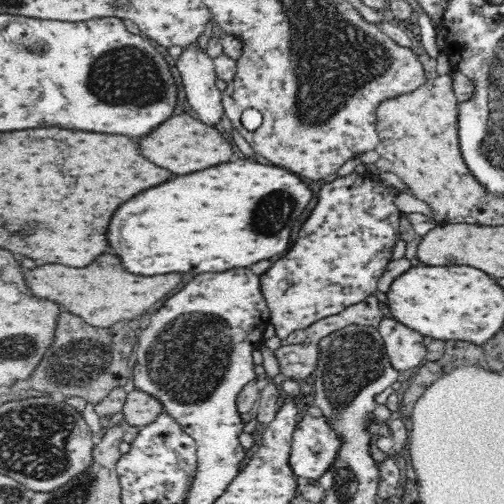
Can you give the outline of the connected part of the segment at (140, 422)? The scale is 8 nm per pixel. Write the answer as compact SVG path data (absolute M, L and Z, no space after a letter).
M140 389L130 391L126 399L121 412L124 414L123 422L127 426L141 428L165 412L163 405L155 396L142 392Z

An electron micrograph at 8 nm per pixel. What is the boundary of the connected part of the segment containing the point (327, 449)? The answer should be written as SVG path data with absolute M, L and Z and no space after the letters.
M304 416L293 432L289 467L296 477L319 479L332 466L341 445L327 418Z

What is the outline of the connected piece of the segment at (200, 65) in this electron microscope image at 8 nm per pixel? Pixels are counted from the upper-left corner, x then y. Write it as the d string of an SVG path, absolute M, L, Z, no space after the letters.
M190 44L176 61L188 102L198 114L198 120L216 126L225 110L221 103L222 91L216 86L218 78L213 59L198 44Z

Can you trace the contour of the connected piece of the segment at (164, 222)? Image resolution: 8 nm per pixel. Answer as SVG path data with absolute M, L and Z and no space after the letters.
M236 160L202 172L192 172L188 176L176 176L120 204L108 226L108 242L112 252L122 258L124 268L140 276L192 270L224 272L230 268L252 266L260 260L284 254L291 247L292 224L312 200L310 188L294 174L276 166Z

